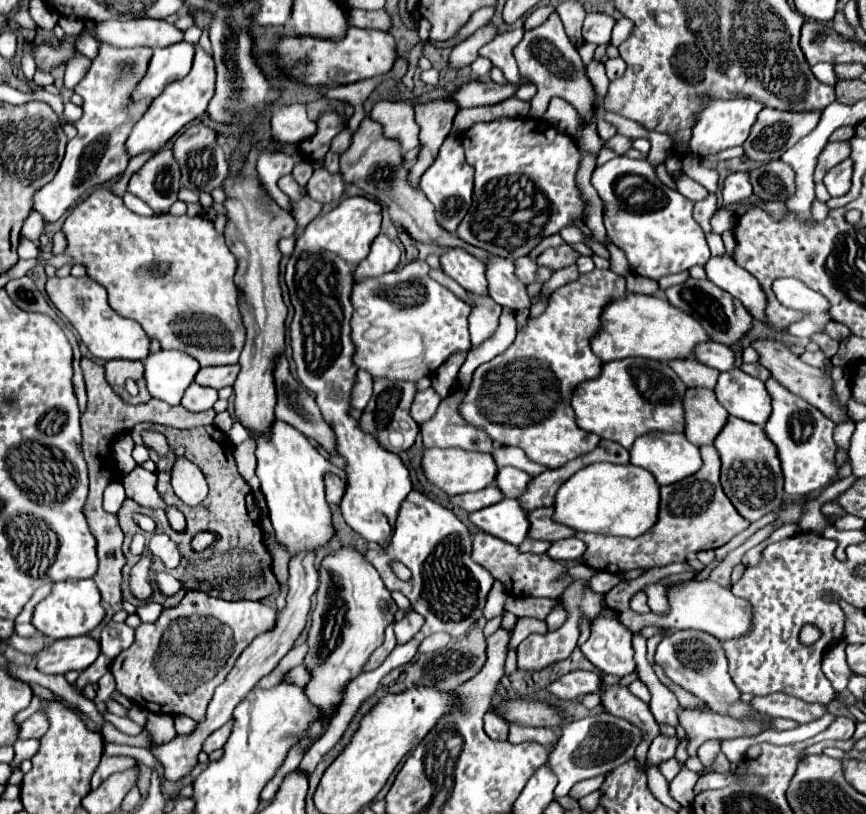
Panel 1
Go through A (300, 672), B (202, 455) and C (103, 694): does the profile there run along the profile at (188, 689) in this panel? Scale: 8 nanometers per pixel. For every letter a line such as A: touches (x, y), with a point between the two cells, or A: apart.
A: apart
B: touches (228, 599)
C: touches (114, 679)

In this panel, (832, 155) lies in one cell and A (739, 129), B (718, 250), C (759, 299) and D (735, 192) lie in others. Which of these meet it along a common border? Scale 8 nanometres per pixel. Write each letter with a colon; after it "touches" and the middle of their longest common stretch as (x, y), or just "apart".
A: apart
B: apart
C: apart
D: apart

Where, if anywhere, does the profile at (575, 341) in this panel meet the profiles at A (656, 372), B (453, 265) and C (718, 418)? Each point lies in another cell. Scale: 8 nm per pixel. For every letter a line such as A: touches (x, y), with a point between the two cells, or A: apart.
A: touches (571, 406)
B: apart
C: apart

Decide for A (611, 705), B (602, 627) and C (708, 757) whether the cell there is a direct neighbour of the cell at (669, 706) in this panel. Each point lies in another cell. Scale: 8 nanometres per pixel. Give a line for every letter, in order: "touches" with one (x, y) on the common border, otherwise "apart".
A: touches (653, 714)
B: touches (633, 651)
C: apart

